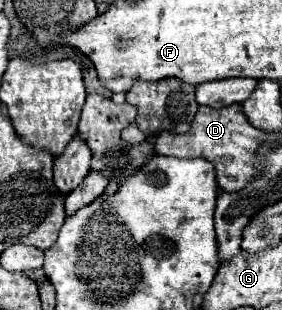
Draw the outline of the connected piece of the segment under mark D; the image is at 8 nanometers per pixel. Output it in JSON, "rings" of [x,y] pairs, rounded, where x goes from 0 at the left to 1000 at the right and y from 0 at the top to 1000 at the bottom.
{"rings":[[[809,339],[787,352],[709,345],[667,429],[582,423],[546,455],[546,494],[603,506],[723,506],[759,532],[766,584],[787,616],[844,616],[915,565],[908,487],[943,455],[943,429],[901,416],[858,365],[858,339]]]}

